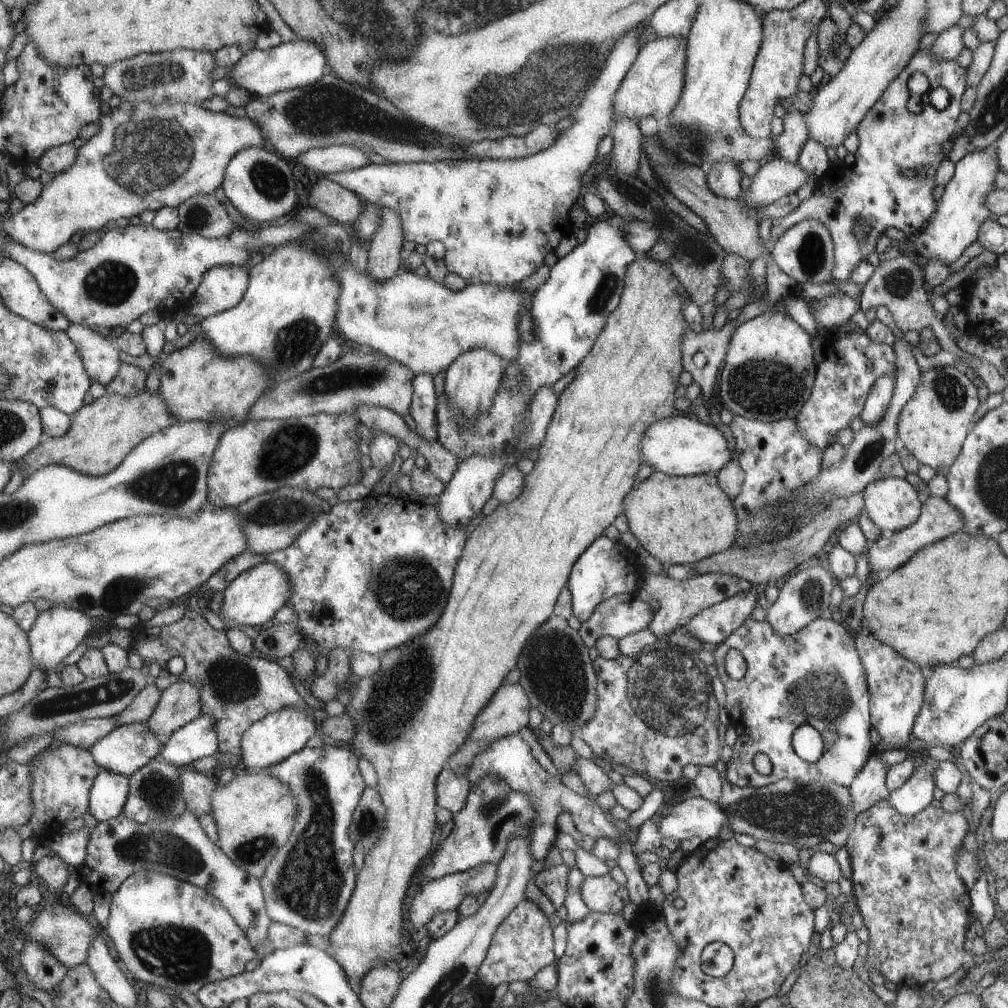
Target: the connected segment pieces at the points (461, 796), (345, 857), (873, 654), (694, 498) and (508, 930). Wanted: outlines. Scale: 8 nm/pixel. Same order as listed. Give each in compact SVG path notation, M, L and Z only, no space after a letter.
M444 766L437 776L435 794L438 795L439 808L446 808L449 812L459 812L466 804L469 794L468 781L463 775L456 775Z
M326 742L316 748L304 746L303 750L292 754L278 765L272 765L265 772L287 783L299 801L298 824L295 825L290 840L279 849L271 861L266 876L260 880L270 917L278 923L302 930L305 935L319 935L325 938L342 918L352 895L353 884L356 884L355 872L351 866L353 843L349 839L349 824L354 808L358 805L361 790L365 790L365 784L357 770L357 756L351 750L343 748L343 744Z
M858 633L855 637L857 651L866 672L866 683L870 694L868 710L871 713L871 726L879 734L879 749L904 748L910 734L914 718L923 702L923 689L926 684L926 671L900 655L871 633Z
M654 470L627 492L622 513L626 516L629 532L647 554L664 566L692 565L735 544L738 518L732 500L727 498L718 484L715 484L715 473L674 477Z
M525 898L507 914L498 926L475 978L491 989L501 982L509 983L515 980L529 982L541 968L553 964L551 948L553 948L551 928L549 928L545 913L541 912L531 899Z

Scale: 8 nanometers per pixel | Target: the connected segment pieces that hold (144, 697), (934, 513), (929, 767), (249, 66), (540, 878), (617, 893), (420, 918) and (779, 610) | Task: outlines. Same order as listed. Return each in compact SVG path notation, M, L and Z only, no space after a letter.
M155 684L147 685L138 697L122 712L116 716L119 725L125 723L144 723L148 721L155 709L158 708L159 701L162 700L162 690Z
M929 495L922 501L921 514L917 521L906 526L905 529L894 532L891 538L880 536L867 550L866 553L871 556L871 560L869 560L870 570L875 575L881 570L898 568L901 564L909 561L919 549L961 530L963 526L962 514L957 507L953 506L945 497Z
M924 760L913 769L911 776L895 790L890 791L887 800L902 815L914 815L931 802L934 785L934 770L937 762Z
M303 39L281 43L263 50L252 49L235 64L228 79L234 86L248 91L252 97L268 97L279 91L307 86L327 72L326 55L322 50L323 48Z
M565 864L552 866L539 871L533 878L535 886L550 900L555 910L563 904L569 869Z
M609 876L585 877L580 884L579 894L590 911L598 913L619 913L623 904L629 902L625 885Z
M493 863L476 864L470 869L448 874L421 886L410 902L408 917L411 928L423 928L435 911L457 908L465 894L474 894L480 899L494 885L496 868L497 865Z
M813 560L802 565L789 574L781 589L778 590L775 602L766 608L766 621L781 636L787 637L797 633L799 629L809 625L813 618L817 618L829 606L831 586L833 586L833 578L831 578L831 574L825 572L823 563Z

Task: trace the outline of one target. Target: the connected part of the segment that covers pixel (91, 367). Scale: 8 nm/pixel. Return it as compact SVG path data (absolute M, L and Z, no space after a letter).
M72 323L67 332L78 344L92 380L104 387L109 385L122 365L115 341L97 334L91 327L81 326L78 323Z

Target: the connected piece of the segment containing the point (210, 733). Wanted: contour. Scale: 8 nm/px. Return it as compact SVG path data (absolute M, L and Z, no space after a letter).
M203 714L179 729L165 742L161 757L180 768L197 760L213 757L220 750L219 723L212 714Z

